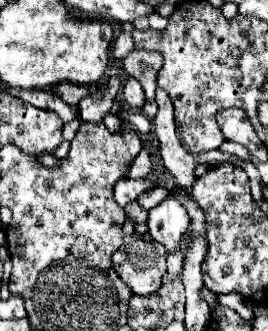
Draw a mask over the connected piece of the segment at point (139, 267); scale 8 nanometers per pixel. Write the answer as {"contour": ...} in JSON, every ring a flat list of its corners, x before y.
{"contour":[[134,233,126,237,122,247,112,255,112,263,120,279,136,295,152,295,162,287,166,255,168,251,150,235]]}

